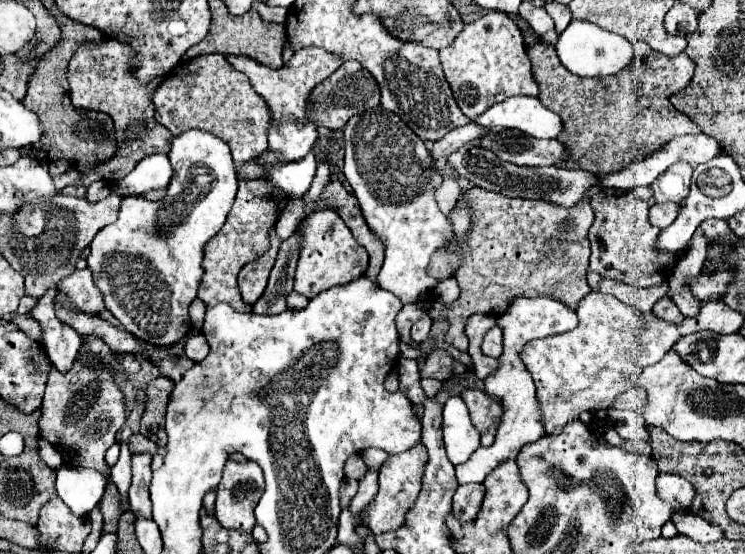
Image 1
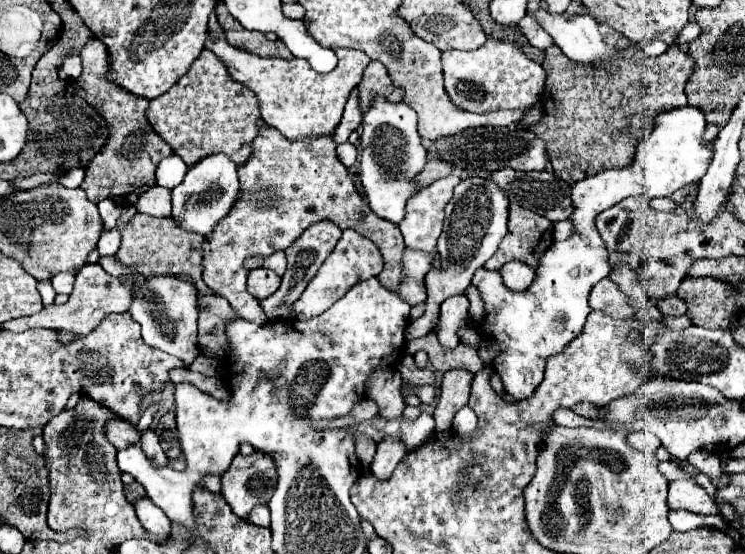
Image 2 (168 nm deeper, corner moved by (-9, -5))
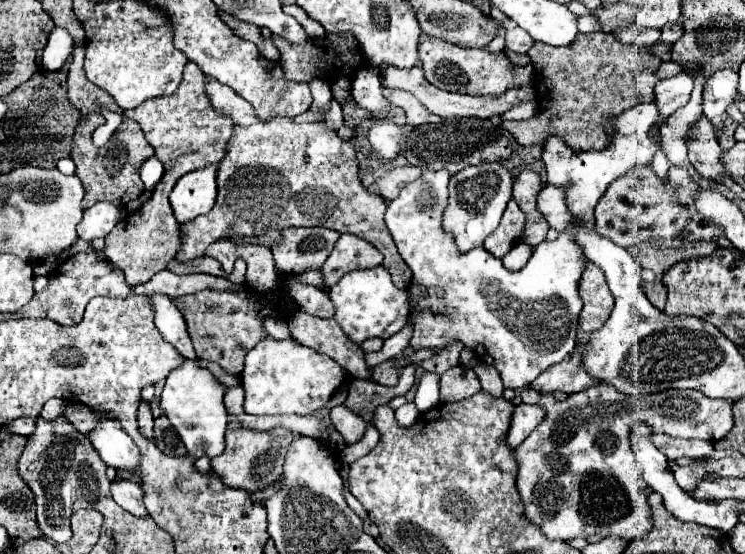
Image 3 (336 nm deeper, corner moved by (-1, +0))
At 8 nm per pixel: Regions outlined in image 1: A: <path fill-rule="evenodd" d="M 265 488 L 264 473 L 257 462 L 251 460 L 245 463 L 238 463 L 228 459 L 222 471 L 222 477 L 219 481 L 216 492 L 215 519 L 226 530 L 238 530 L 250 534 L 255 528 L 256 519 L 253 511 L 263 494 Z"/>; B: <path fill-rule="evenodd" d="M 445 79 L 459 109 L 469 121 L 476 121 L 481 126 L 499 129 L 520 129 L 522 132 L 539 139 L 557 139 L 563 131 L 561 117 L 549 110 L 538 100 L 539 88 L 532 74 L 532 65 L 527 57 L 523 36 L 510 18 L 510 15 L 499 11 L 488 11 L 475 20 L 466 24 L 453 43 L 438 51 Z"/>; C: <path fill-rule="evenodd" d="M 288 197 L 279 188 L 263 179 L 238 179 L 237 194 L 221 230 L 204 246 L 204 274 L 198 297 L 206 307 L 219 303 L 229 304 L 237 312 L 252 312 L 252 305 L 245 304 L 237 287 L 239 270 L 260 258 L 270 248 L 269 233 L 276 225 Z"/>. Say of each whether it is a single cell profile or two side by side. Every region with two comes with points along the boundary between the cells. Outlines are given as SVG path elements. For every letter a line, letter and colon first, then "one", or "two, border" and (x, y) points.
A: one
B: two, border (537, 98), (527, 95), (511, 96), (491, 105), (476, 121)
C: one

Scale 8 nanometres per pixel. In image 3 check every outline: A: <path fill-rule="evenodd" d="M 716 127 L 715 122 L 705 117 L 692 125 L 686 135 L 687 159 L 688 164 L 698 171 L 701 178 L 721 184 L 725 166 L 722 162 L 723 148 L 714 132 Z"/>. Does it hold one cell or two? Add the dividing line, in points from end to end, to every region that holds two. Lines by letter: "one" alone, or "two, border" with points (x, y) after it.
A: one

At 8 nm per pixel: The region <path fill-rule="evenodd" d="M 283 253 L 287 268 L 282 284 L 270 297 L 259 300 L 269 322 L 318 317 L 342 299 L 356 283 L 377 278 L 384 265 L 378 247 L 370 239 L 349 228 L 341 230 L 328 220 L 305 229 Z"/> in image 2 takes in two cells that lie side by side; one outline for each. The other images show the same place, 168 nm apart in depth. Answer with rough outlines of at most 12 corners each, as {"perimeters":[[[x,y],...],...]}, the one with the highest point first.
{"perimeters":[[[322,220],[283,251],[282,284],[259,300],[269,322],[293,318],[294,303],[343,230]],[[343,230],[294,303],[310,320],[356,283],[377,278],[383,257],[370,239]]]}

